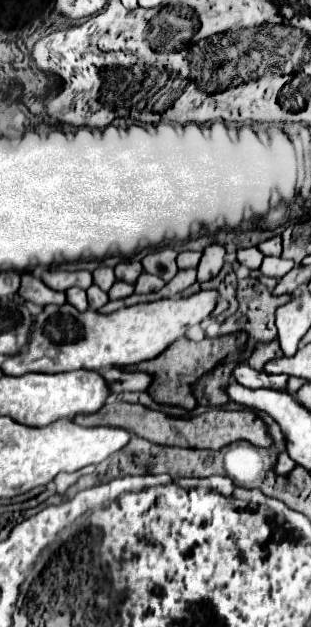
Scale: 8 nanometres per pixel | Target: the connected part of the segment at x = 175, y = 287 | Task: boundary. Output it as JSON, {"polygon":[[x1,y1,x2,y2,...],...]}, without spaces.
{"polygon":[[183,269,163,287,163,293,165,293,165,297,173,297,173,295,181,293,183,289,187,289,189,285,193,285,195,281,197,281,197,271,195,269]]}

